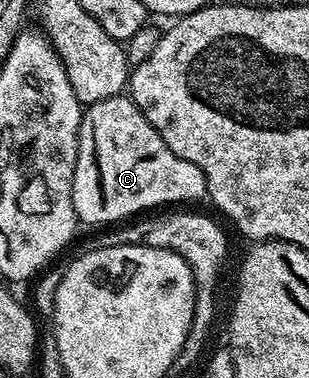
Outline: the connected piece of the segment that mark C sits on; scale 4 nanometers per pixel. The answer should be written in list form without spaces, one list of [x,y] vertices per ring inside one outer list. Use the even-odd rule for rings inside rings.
[[[124,94],[113,95],[98,103],[88,104],[81,117],[77,138],[77,160],[73,178],[73,204],[78,220],[85,223],[117,223],[136,211],[161,207],[164,203],[181,203],[184,199],[205,199],[205,178],[191,161],[183,161],[159,137],[159,133],[143,117],[133,100]]]

